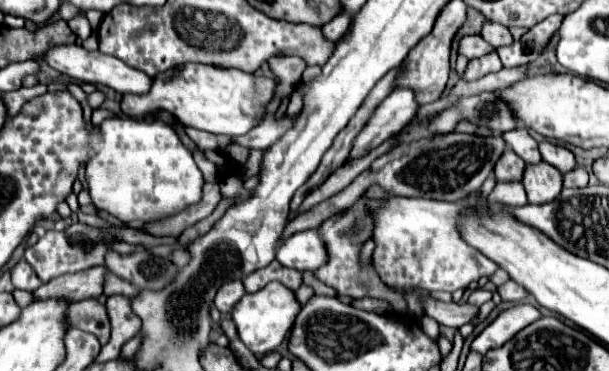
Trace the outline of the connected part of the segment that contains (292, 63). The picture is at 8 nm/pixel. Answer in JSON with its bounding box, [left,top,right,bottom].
[266,56,308,116]

